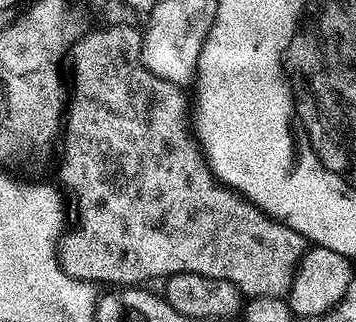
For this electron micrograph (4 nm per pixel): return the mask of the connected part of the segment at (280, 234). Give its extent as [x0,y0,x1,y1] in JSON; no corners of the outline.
[58,25,306,298]

